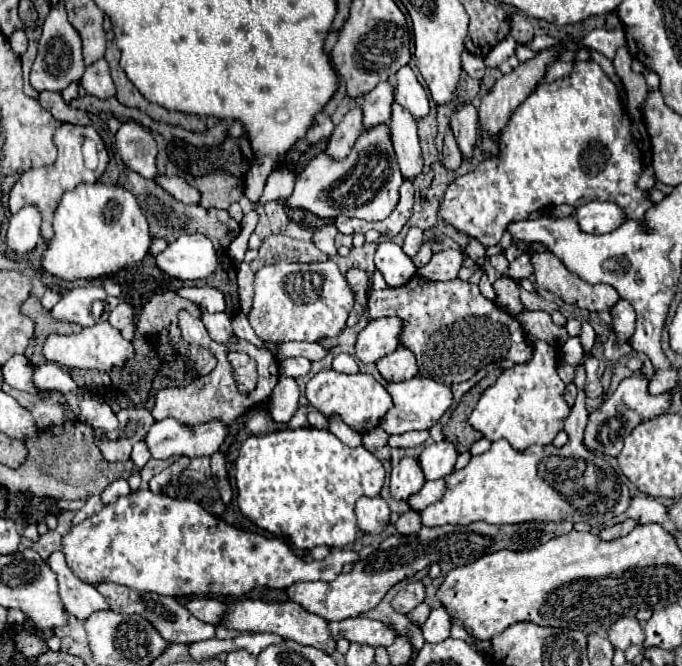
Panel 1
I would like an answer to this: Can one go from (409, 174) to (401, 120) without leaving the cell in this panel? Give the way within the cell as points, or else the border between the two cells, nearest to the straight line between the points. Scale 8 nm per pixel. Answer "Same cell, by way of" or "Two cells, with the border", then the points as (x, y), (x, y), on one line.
Same cell, by way of (408, 147)

